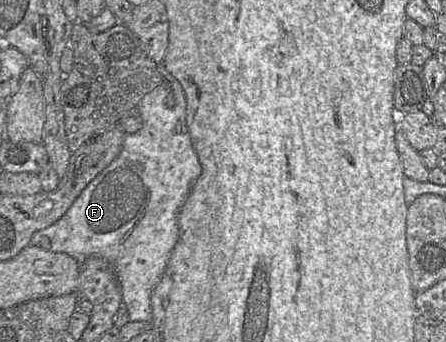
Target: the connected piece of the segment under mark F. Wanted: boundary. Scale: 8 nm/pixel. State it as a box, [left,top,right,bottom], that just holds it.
[41,61,202,322]

